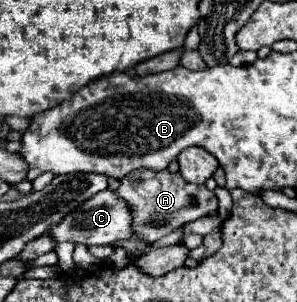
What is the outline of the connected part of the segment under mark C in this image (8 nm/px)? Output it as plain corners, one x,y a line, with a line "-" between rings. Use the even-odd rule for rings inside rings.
105,189
97,195
93,195
91,199
87,199
81,207
77,207
77,211
71,211
69,215
65,215
65,219
61,219
61,223
57,223
57,227
49,227
49,235
53,235
53,239
57,243
71,241
75,245
83,243
87,247
91,247
91,245
111,245
113,241
133,237
131,215
129,215
129,209
127,209
125,201
121,201
111,189

